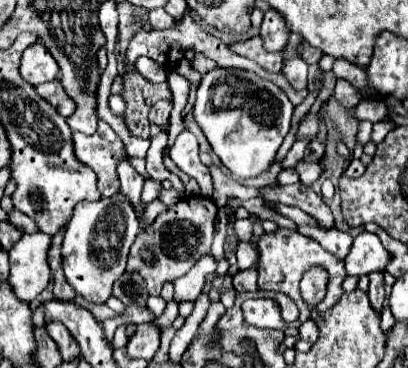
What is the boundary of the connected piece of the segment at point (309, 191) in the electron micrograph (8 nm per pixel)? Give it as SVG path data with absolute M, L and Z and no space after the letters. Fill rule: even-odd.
M297 182L297 184L291 184L291 186L261 188L261 190L263 190L263 196L269 198L269 200L279 200L283 204L301 208L303 212L307 212L309 216L313 216L321 228L325 228L325 230L335 228L333 214L329 210L329 206L321 200L321 196L317 196L313 192L313 188L303 186L301 182Z

